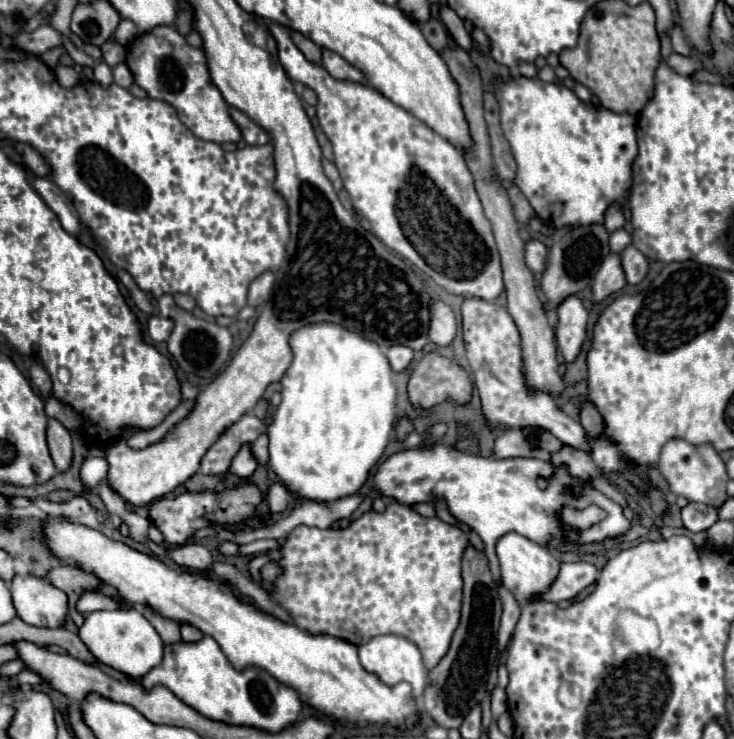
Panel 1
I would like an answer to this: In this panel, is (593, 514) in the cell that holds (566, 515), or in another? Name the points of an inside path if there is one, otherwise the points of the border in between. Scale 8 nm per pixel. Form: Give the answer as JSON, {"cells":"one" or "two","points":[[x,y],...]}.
{"cells":"one","points":[[580,520]]}

